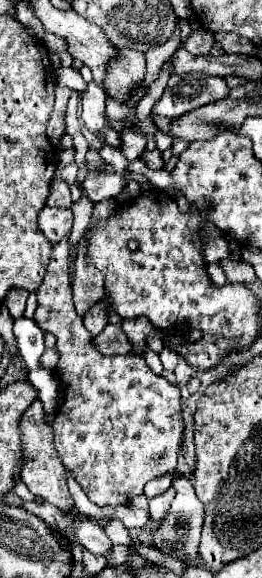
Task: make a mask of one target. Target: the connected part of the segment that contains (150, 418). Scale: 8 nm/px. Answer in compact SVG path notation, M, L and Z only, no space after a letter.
M61 238L53 244L51 262L47 266L45 278L37 290L37 310L35 322L43 328L43 332L51 332L57 338L57 350L61 354L57 370L63 382L63 404L55 414L53 430L55 430L55 448L65 464L65 468L73 474L73 478L81 484L83 492L97 506L119 506L127 504L131 498L143 494L143 486L159 476L171 474L177 468L177 452L183 440L185 424L181 414L181 392L175 384L167 382L163 376L157 376L149 370L143 356L139 352L131 352L125 356L103 356L91 344L91 336L83 326L81 316L75 312L71 298L71 282L69 282L69 248L67 238Z

